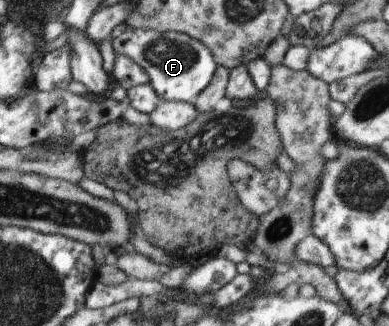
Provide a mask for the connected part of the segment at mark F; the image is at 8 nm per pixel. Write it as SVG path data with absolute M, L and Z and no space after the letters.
M122 23L112 31L110 37L116 54L128 55L147 72L149 84L159 102L180 101L196 105L199 94L211 83L218 66L207 46L184 33L145 31Z

